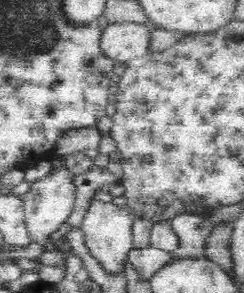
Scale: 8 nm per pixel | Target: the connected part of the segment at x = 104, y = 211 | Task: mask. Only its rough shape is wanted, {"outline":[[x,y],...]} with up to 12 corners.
{"outline":[[91,201],[80,229],[91,257],[121,277],[132,249],[127,206]]}

